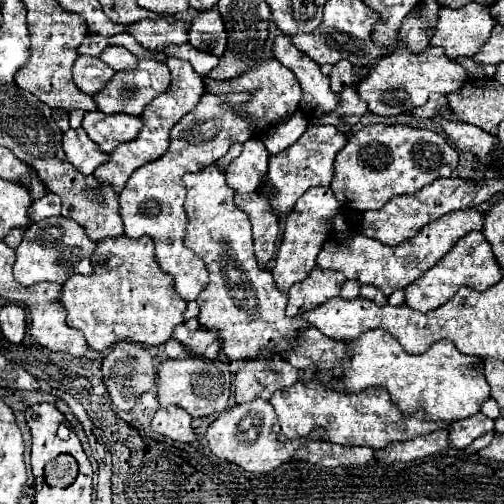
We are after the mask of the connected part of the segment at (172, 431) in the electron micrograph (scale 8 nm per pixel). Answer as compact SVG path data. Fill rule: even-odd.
M177 406L159 408L151 420L151 430L179 442L193 442L195 432L191 428L191 416Z

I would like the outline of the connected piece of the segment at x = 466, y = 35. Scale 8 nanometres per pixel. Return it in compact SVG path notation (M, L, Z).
M471 2L459 10L441 8L431 46L441 46L451 60L459 56L475 56L489 40L493 26L495 22L489 8L481 4Z

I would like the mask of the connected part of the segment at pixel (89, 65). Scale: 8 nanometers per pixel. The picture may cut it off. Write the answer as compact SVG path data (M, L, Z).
M79 56L73 66L73 82L81 92L89 96L97 94L113 78L113 74L115 74L113 68L109 68L99 58L91 56Z

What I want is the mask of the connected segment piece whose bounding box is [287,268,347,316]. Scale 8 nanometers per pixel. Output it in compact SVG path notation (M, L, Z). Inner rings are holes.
M313 268L305 280L293 284L289 290L287 314L299 316L339 296L345 280L347 278L341 272L321 272L321 268Z

